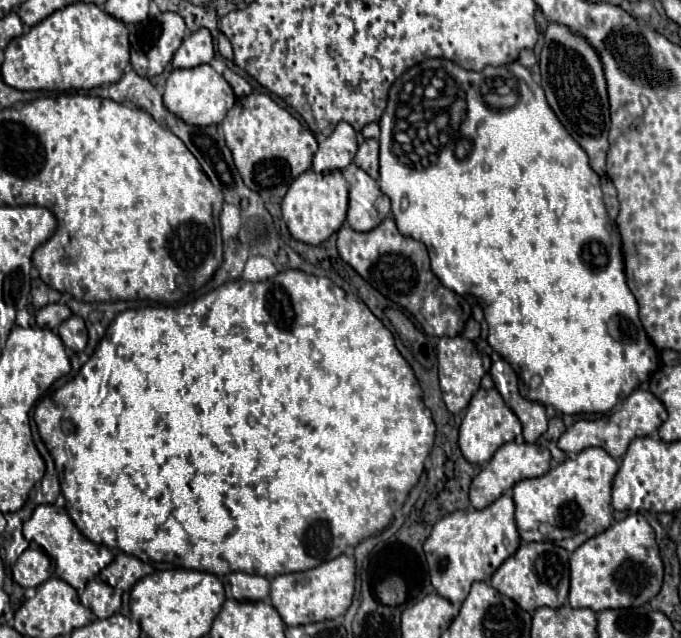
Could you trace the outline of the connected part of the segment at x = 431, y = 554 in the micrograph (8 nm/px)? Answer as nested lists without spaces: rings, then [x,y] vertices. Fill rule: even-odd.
[[[503,494],[483,510],[469,508],[447,514],[433,526],[431,536],[427,538],[423,548],[433,588],[443,598],[453,602],[453,606],[461,606],[471,590],[471,584],[477,580],[489,582],[491,574],[501,566],[501,562],[519,548],[513,498],[509,494]]]

